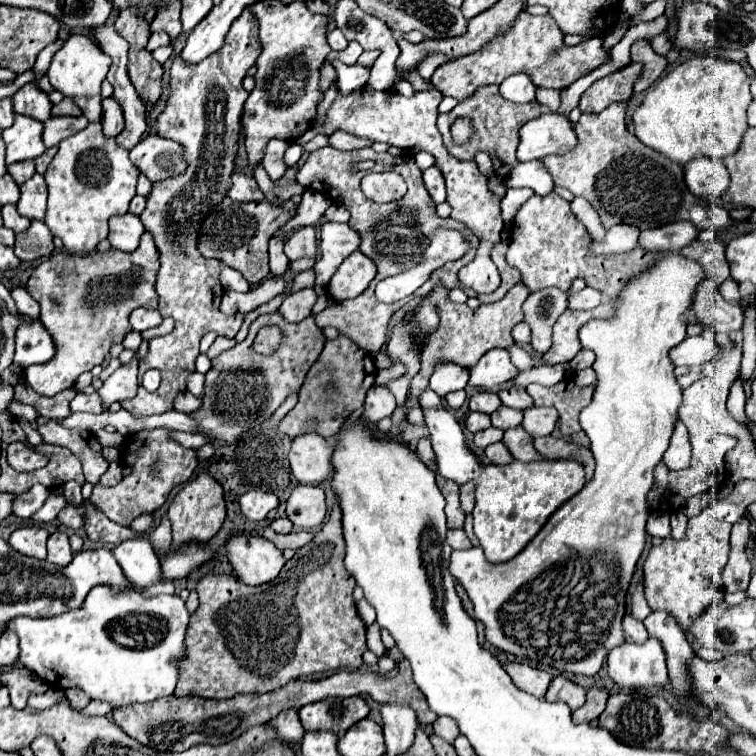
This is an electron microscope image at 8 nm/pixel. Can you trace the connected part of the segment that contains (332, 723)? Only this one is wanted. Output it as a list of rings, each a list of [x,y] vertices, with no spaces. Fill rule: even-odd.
[[[328,697],[328,701],[304,705],[300,709],[300,721],[306,731],[324,729],[342,735],[368,717],[368,711],[370,707],[362,697]]]

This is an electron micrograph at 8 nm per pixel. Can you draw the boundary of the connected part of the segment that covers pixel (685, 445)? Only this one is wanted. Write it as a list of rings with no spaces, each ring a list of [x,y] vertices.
[[[678,421],[674,425],[674,433],[670,437],[670,447],[664,453],[664,463],[672,469],[686,469],[686,465],[690,463],[690,443],[688,443],[688,433],[682,421]]]

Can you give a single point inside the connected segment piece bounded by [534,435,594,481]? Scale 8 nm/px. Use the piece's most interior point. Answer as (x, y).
(552, 448)

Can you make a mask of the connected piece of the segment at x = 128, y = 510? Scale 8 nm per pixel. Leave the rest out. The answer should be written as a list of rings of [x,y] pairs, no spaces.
[[[154,429],[148,433],[134,433],[126,437],[126,453],[122,455],[122,461],[130,469],[130,475],[114,487],[94,485],[92,491],[92,503],[96,503],[96,507],[100,507],[110,521],[118,525],[130,525],[130,521],[136,517],[148,512],[153,513],[166,501],[166,497],[176,485],[182,485],[190,479],[192,471],[198,465],[196,451],[180,447],[168,435],[170,431],[166,429]]]

